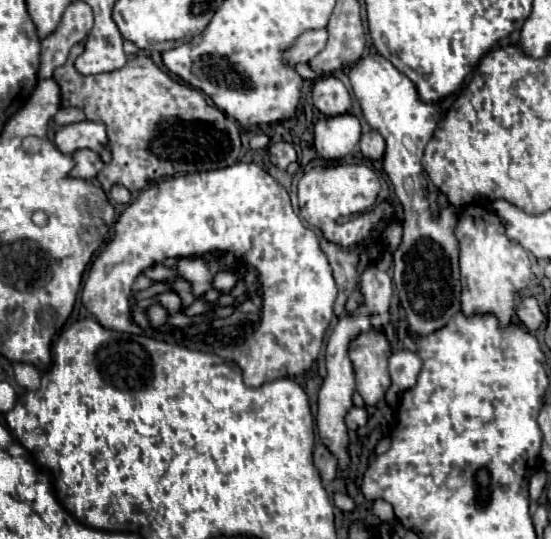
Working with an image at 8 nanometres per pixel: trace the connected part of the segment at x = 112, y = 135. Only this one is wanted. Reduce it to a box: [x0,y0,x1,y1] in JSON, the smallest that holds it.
[54,44,238,192]

